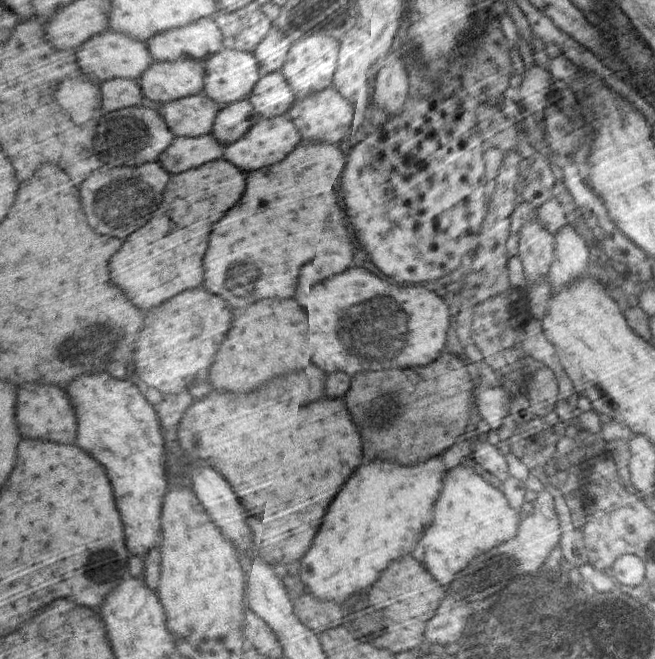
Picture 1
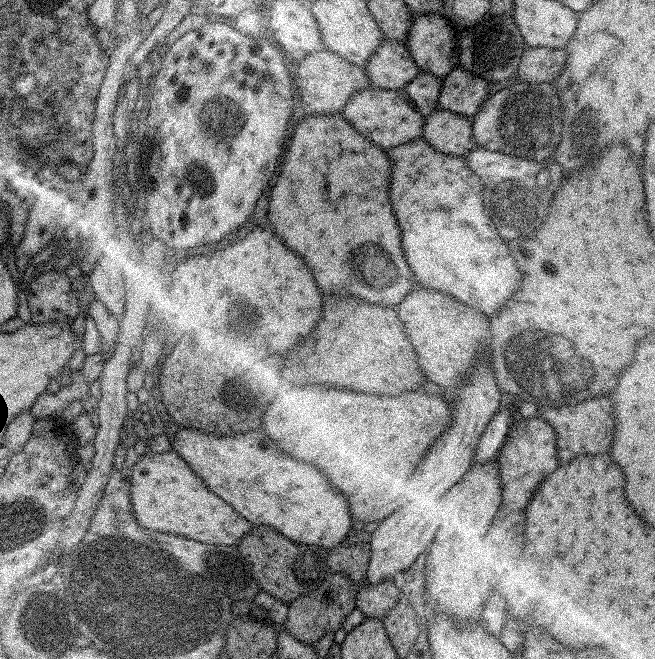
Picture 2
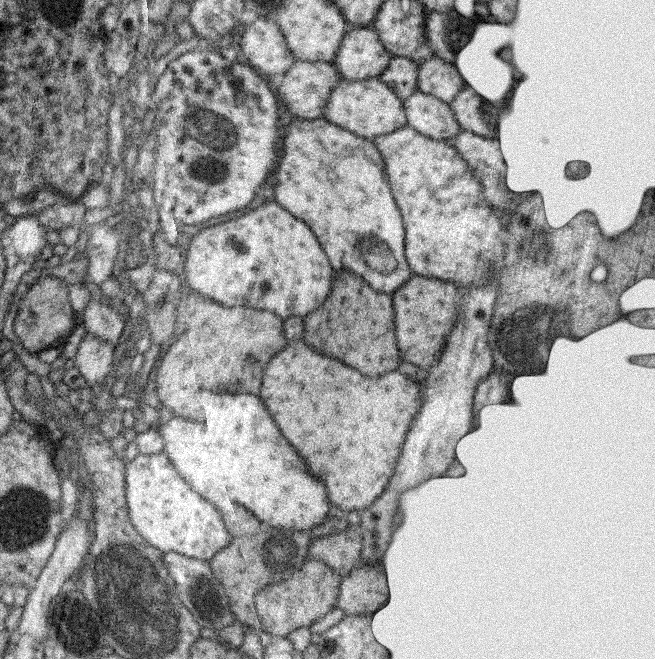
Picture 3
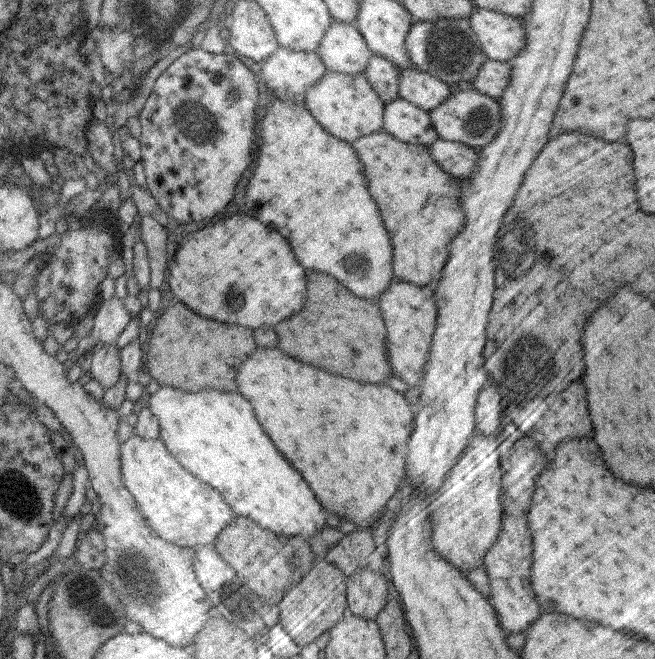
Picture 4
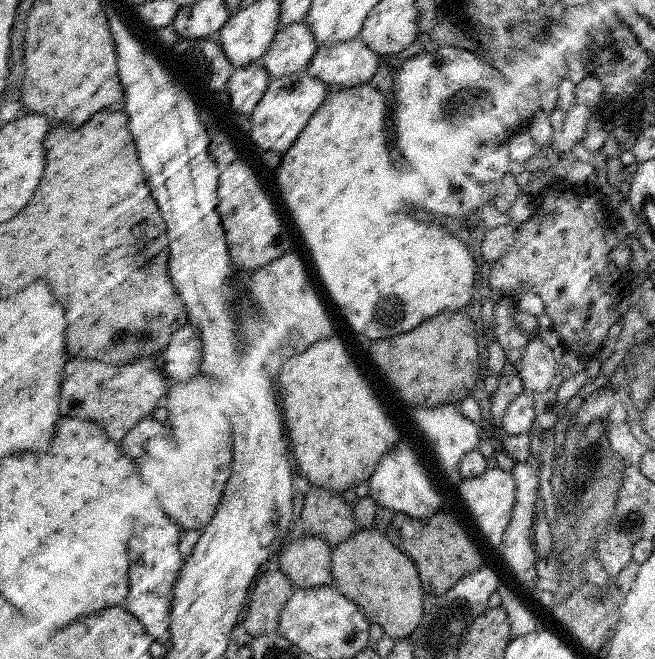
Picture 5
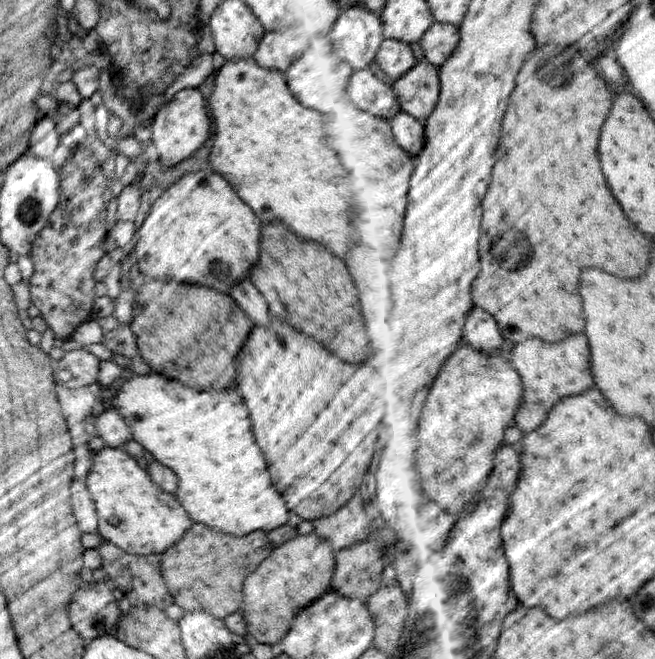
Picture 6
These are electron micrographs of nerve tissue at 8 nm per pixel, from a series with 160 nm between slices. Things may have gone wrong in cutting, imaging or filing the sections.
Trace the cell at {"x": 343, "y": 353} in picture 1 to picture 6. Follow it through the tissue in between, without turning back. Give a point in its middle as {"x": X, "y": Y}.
{"x": 192, "y": 225}

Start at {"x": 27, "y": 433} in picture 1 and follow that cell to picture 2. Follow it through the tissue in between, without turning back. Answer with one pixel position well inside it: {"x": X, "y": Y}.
{"x": 589, "y": 426}

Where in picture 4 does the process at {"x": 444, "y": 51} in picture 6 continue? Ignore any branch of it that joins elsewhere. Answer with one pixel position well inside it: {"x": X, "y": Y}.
{"x": 495, "y": 79}

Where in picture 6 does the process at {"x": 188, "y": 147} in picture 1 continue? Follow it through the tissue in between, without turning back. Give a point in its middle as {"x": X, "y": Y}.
{"x": 366, "y": 90}

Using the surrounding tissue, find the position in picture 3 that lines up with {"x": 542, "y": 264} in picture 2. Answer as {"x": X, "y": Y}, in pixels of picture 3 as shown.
{"x": 552, "y": 235}

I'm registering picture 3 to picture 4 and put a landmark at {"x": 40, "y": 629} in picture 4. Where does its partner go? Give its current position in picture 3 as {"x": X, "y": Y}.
{"x": 39, "y": 651}

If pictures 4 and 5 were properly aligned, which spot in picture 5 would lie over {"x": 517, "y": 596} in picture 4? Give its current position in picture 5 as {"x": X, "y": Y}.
{"x": 141, "y": 587}

